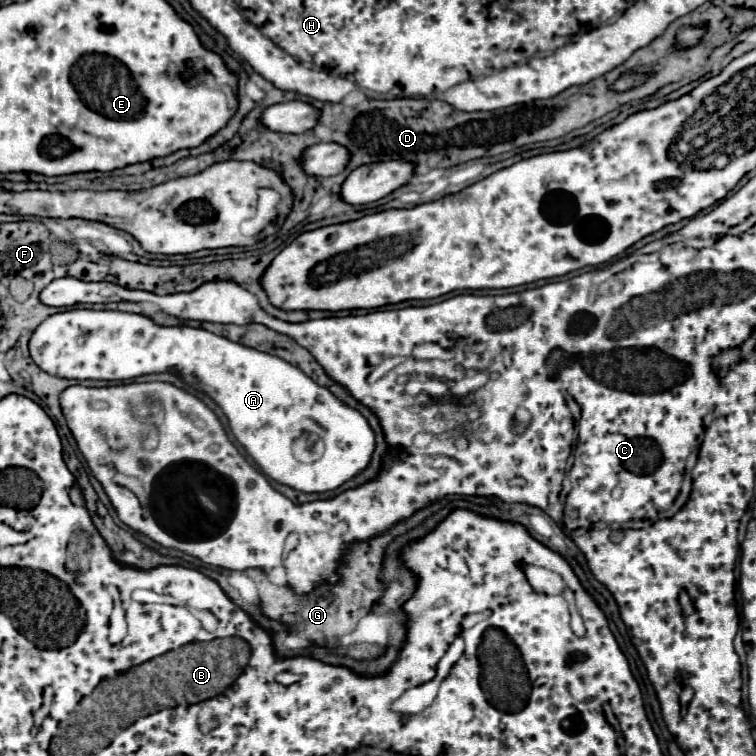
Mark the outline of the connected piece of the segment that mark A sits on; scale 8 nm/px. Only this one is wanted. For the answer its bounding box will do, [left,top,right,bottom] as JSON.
[29,308,375,492]

